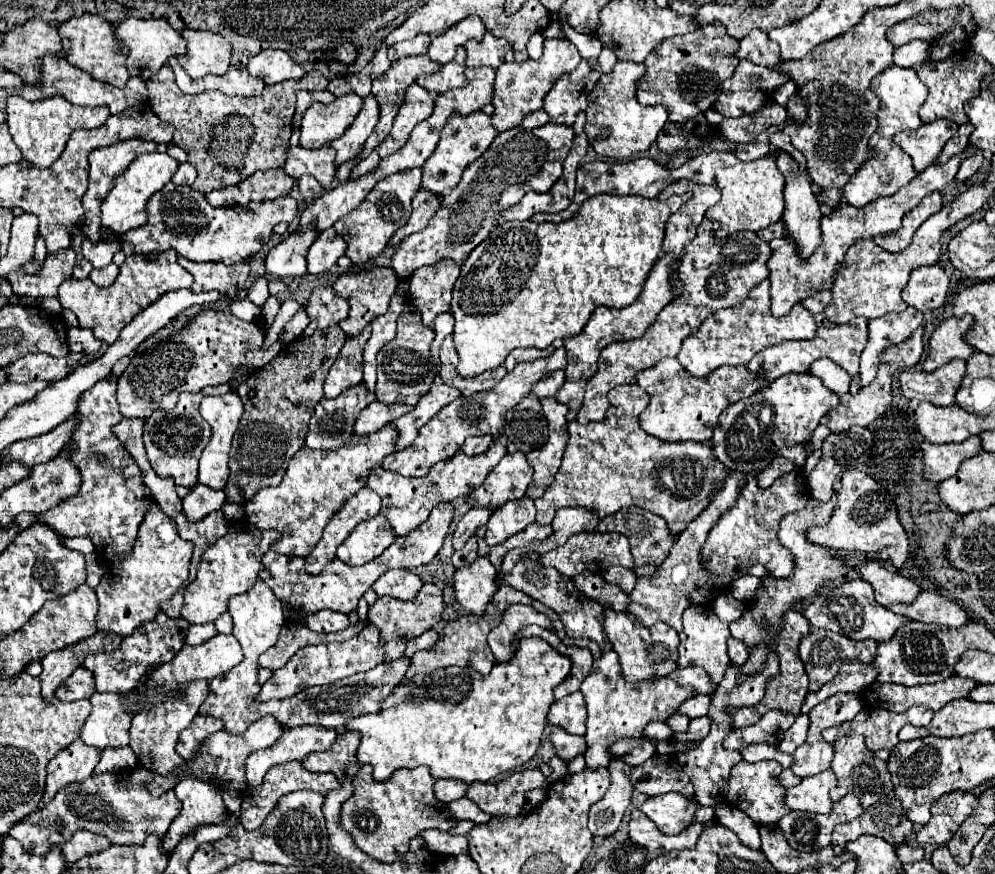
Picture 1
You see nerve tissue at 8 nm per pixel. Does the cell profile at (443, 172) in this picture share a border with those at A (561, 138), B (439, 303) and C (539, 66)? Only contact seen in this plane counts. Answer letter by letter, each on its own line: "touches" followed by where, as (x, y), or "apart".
A: touches (469, 165)
B: apart
C: touches (493, 125)

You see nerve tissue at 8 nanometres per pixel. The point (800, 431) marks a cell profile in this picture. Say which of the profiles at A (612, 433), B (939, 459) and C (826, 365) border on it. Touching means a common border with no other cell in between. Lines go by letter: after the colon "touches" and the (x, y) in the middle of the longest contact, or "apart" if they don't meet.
A: touches (717, 458)
B: apart
C: touches (823, 385)

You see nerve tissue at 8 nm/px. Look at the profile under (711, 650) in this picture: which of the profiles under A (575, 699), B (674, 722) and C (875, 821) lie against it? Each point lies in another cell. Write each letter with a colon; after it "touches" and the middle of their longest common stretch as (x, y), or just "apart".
A: apart
B: apart
C: apart

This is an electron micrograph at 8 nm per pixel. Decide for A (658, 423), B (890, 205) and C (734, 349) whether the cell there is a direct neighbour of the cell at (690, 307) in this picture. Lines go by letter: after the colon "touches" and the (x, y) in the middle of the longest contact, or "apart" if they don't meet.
A: touches (652, 366)
B: touches (767, 265)
C: touches (718, 310)

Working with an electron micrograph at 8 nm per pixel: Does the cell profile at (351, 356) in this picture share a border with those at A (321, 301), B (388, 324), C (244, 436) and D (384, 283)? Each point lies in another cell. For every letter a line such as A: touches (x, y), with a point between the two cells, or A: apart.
A: apart
B: touches (363, 351)
C: touches (331, 367)
D: touches (358, 332)

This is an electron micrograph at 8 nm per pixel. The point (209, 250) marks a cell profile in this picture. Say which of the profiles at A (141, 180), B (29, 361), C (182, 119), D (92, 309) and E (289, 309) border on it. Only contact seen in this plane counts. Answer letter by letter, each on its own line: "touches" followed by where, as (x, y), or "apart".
A: touches (146, 211)
B: apart
C: touches (197, 190)
D: touches (172, 249)
E: apart

